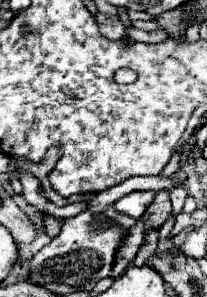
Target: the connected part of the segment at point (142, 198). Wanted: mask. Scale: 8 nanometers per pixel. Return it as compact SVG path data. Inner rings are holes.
M131 192L131 194L123 196L121 200L117 200L113 206L121 214L139 218L147 210L147 206L153 202L153 196L155 196L155 192Z

